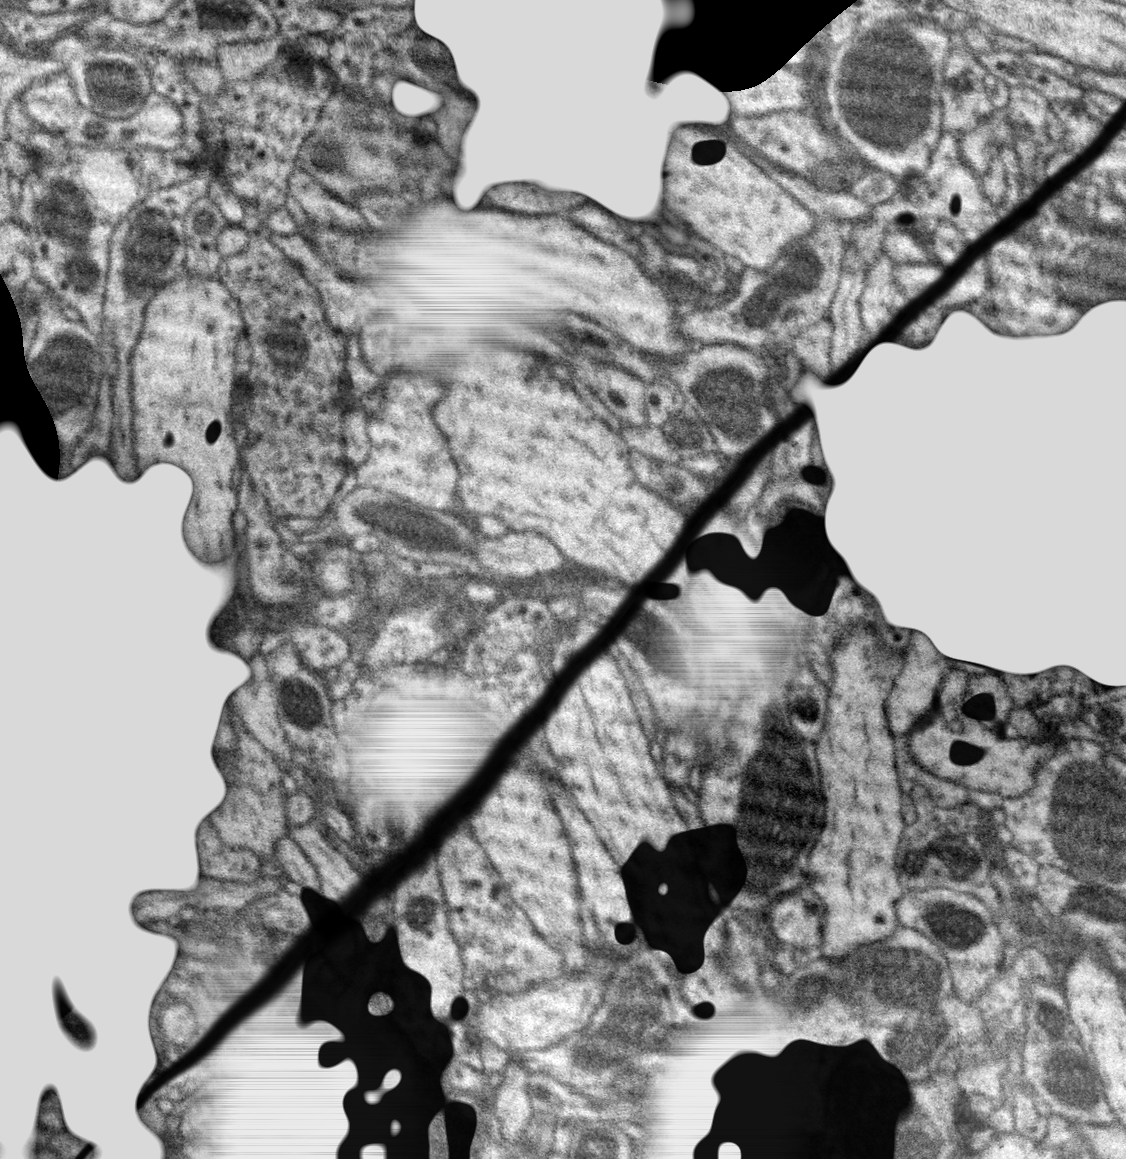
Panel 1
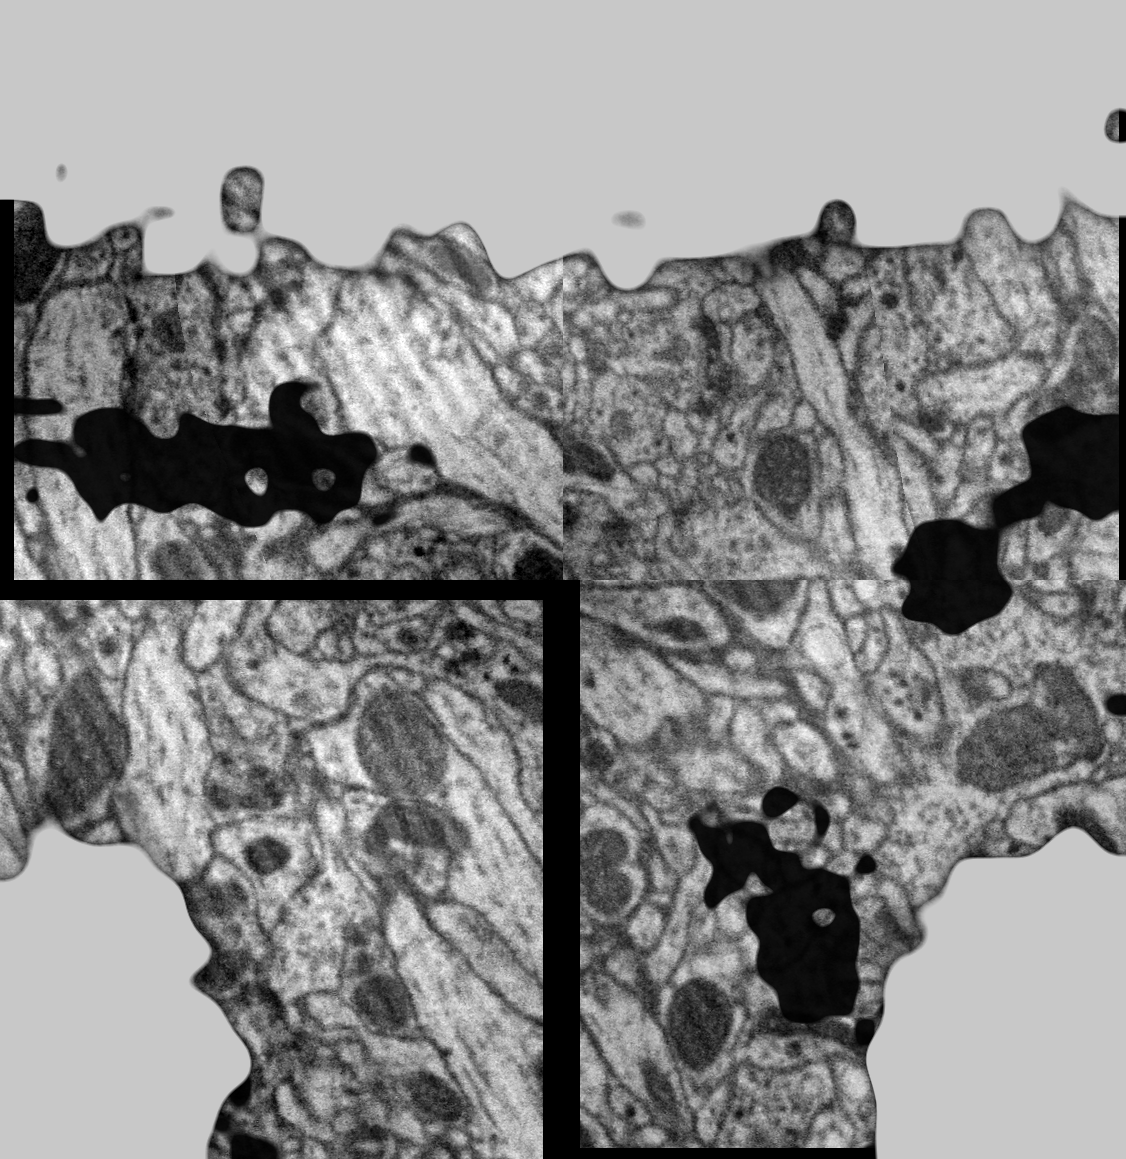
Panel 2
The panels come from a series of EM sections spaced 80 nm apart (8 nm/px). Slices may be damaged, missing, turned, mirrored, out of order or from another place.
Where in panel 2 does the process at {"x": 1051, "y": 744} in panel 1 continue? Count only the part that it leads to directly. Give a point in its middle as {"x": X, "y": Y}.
{"x": 293, "y": 685}

